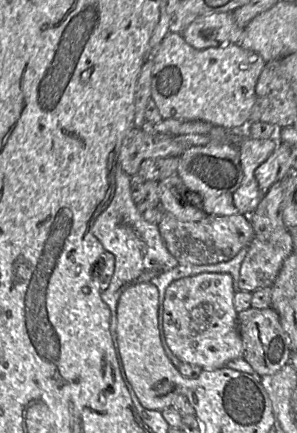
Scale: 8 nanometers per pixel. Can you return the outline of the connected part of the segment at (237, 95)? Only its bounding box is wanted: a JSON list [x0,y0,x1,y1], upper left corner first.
[151,32,265,129]

